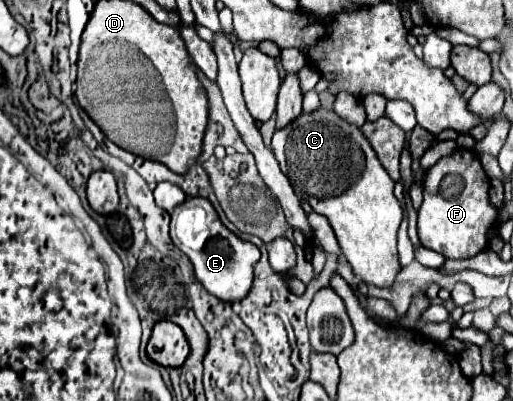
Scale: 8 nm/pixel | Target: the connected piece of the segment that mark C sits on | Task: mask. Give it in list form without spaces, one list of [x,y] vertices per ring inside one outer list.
[[[319,107],[313,113],[301,113],[291,125],[287,125],[287,129],[275,131],[271,149],[283,173],[291,179],[297,197],[303,197],[313,207],[313,211],[329,219],[335,237],[339,241],[339,247],[345,259],[349,261],[353,273],[361,277],[365,283],[371,283],[375,287],[389,287],[395,281],[397,273],[401,271],[399,253],[397,253],[397,229],[403,211],[397,197],[393,195],[393,187],[395,187],[393,179],[381,167],[375,151],[363,137],[361,129],[351,123],[345,123],[333,111]]]

